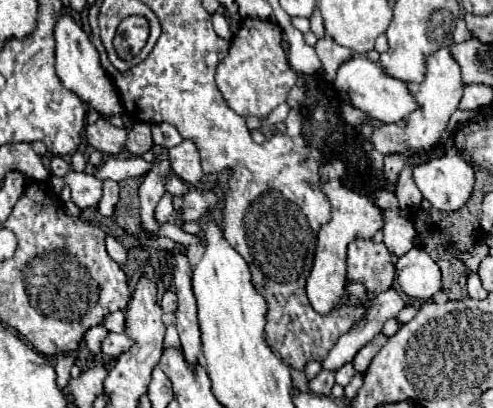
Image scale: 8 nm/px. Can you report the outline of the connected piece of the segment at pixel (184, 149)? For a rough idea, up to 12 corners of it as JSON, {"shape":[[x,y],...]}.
{"shape":[[192,141],[172,147],[174,175],[190,185],[202,177]]}

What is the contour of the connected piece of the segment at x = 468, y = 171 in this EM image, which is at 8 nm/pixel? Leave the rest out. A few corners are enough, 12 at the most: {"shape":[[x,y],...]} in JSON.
{"shape":[[460,155],[432,159],[412,173],[438,211],[460,209],[474,171]]}

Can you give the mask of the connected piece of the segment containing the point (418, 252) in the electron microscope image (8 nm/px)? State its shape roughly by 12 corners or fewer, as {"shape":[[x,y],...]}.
{"shape":[[420,247],[396,261],[400,289],[430,299],[442,289],[440,267]]}

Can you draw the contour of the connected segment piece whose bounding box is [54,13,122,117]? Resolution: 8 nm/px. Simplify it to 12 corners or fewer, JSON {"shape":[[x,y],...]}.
{"shape":[[60,15],[56,73],[104,117],[122,105],[90,37]]}

